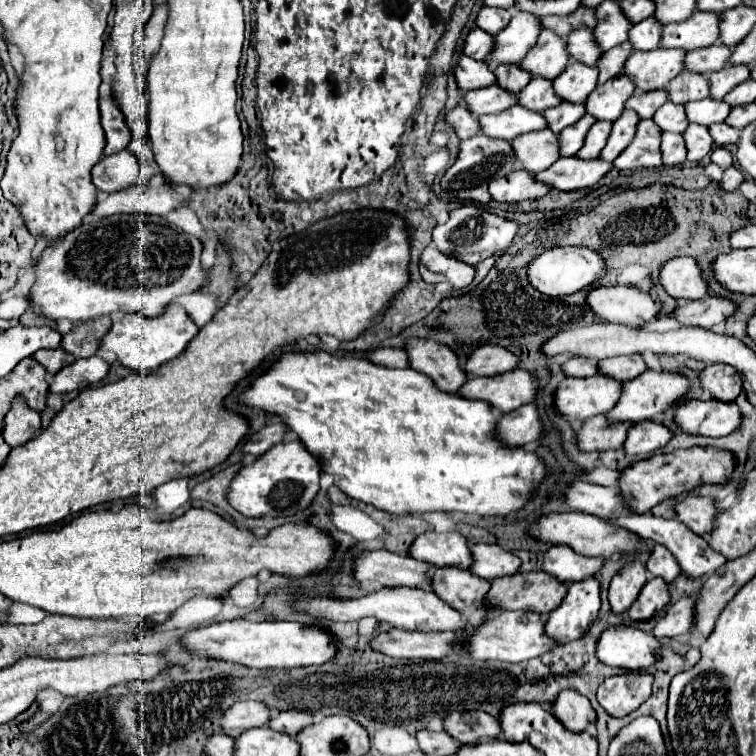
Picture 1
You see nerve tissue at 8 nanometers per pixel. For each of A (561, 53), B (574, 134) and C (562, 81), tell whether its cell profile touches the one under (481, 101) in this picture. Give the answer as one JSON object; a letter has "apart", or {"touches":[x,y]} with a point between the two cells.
{"A":"apart","B":"apart","C":"apart"}

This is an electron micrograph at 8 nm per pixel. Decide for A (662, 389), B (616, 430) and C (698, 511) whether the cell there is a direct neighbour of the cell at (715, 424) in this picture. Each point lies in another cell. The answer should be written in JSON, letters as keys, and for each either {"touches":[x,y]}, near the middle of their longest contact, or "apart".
{"A":{"touches":[680,400]},"B":"apart","C":"apart"}

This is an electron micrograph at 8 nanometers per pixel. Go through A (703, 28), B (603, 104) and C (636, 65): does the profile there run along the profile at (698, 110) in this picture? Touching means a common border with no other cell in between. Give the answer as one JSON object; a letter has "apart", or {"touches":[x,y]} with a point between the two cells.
{"A":"apart","B":"apart","C":"apart"}

